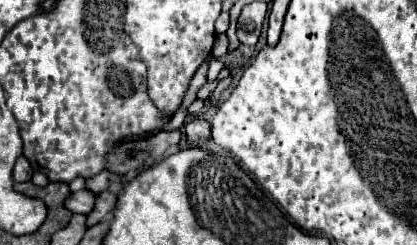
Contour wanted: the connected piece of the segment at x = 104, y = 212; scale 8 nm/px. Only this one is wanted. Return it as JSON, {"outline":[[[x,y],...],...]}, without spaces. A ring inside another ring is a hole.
{"outline":[[[112,192],[98,194],[96,202],[94,202],[94,210],[90,214],[86,214],[86,226],[90,228],[90,226],[106,220],[110,216],[114,204],[116,204],[116,194],[112,194]]]}

